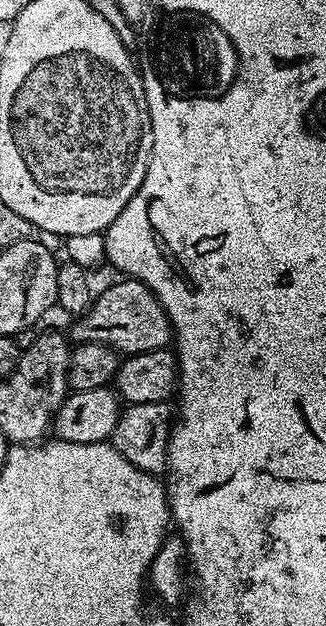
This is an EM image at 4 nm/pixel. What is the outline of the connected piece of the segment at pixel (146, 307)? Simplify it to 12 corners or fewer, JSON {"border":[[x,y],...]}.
{"border":[[118,280],[68,330],[119,355],[165,350],[166,310],[143,282]]}

